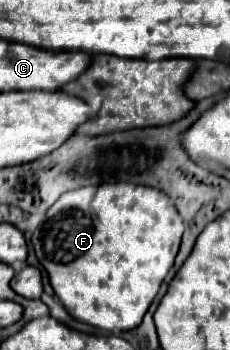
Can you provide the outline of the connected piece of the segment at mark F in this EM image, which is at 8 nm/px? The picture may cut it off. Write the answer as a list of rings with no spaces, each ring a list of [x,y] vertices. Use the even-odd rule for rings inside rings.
[[[113,182],[65,192],[47,210],[45,222],[35,228],[31,244],[39,262],[49,274],[55,296],[63,302],[73,318],[105,332],[125,332],[141,324],[149,304],[159,292],[163,278],[173,266],[181,236],[183,220],[171,196],[151,186]]]

